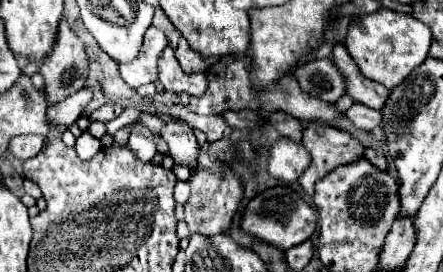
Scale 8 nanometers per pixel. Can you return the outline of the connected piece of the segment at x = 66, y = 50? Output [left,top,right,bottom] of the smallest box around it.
[39,17,89,103]

